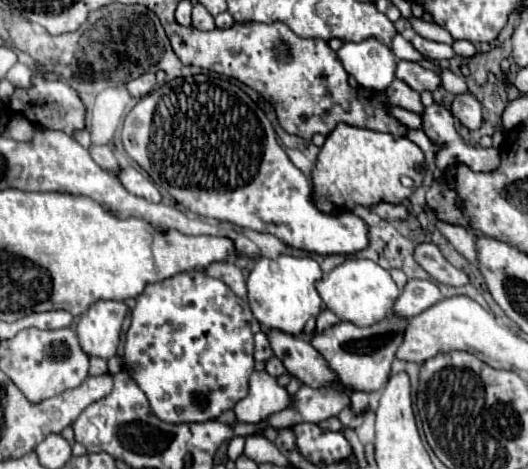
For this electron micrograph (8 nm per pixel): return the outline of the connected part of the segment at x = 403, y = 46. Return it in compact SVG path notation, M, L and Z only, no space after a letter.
M396 34L394 40L392 40L392 52L394 52L396 58L400 58L400 60L416 62L416 64L420 64L420 66L426 66L428 70L434 70L437 75L441 75L441 67L436 66L434 62L430 62L430 60L426 60L426 58L422 58L422 54L418 54L418 50L414 50L414 46L410 46L410 42L404 40L400 34Z

